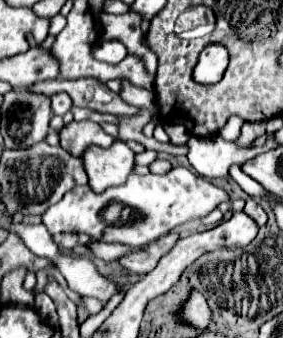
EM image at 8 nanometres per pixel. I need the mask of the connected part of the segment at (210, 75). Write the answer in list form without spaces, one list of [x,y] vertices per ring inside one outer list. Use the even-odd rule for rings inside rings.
[[[209,44],[199,55],[193,79],[200,84],[215,84],[222,79],[228,64],[227,49],[220,44]]]

